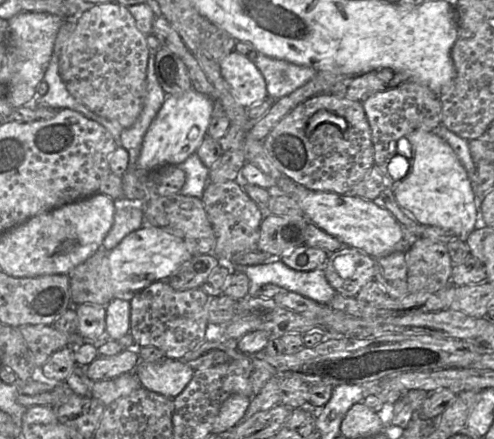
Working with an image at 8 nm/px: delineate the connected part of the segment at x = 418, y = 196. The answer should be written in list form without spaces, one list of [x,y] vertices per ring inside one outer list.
[[[415,130],[405,138],[411,145],[411,158],[408,161],[407,173],[393,187],[397,204],[410,212],[420,225],[451,230],[459,239],[465,241],[470,233],[476,229],[478,199],[464,166],[450,145],[434,132]]]

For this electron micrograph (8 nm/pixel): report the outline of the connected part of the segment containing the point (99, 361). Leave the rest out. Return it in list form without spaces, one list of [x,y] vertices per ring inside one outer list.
[[[126,348],[122,352],[108,357],[97,357],[85,371],[93,381],[110,380],[127,372],[133,372],[140,362],[135,348]]]

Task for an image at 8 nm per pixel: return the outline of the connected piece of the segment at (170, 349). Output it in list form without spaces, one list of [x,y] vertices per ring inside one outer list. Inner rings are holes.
[[[157,281],[129,296],[130,330],[137,347],[154,346],[164,353],[165,358],[182,359],[206,340],[208,328],[208,301],[211,297],[201,288],[186,291],[174,290],[167,281]]]

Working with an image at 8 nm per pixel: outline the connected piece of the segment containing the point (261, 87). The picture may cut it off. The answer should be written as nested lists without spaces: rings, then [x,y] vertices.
[[[233,50],[222,59],[220,68],[222,76],[241,106],[249,109],[267,99],[265,79],[248,57]]]

